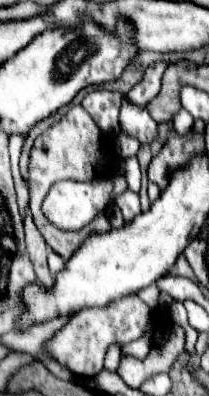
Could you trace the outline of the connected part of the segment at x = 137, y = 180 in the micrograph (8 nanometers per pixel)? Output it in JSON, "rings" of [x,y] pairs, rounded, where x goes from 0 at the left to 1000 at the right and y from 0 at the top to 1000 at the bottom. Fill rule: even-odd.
{"rings":[[[627,394],[598,404],[598,449],[608,449],[608,470],[636,485],[665,485],[675,470],[675,434],[665,434],[665,409],[656,394]]]}

